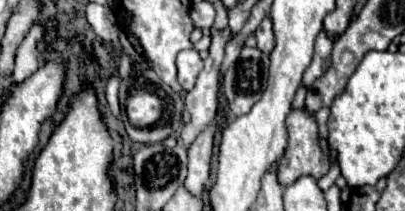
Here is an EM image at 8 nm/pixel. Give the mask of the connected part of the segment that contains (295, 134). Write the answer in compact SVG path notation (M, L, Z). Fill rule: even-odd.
M292 109L286 119L288 149L278 161L278 181L282 187L294 183L302 175L320 179L328 173L330 161L318 147L318 125L314 115L304 109Z

